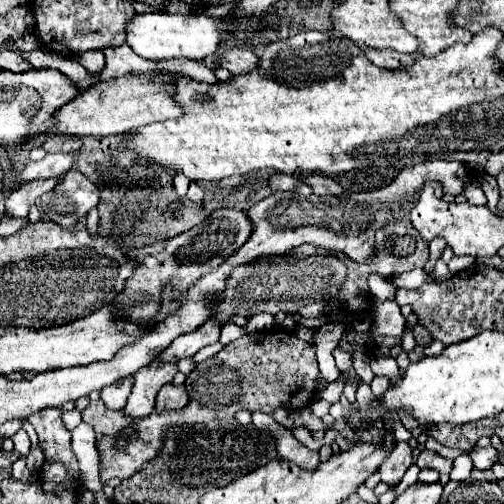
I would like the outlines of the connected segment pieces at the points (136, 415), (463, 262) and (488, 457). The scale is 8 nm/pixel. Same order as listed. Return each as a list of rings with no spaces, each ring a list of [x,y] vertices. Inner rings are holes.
[[[154,359],[146,369],[134,373],[134,387],[124,407],[124,413],[132,417],[132,421],[140,421],[154,411],[154,399],[162,385],[172,383],[178,373],[178,361],[162,363]]]
[[[454,256],[447,264],[449,270],[452,273],[458,273],[475,262],[475,258],[472,256]]]
[[[490,445],[490,447],[484,447],[484,449],[482,449],[482,447],[474,447],[472,453],[470,453],[470,457],[472,457],[476,469],[486,471],[486,469],[490,469],[494,463],[500,461],[502,453],[500,453],[496,447]]]

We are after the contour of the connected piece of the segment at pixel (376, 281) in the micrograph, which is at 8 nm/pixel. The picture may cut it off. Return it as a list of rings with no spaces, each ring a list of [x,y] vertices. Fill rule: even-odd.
[[[370,275],[370,291],[374,291],[374,297],[376,299],[380,299],[380,301],[384,301],[384,299],[394,299],[394,295],[396,295],[396,287],[390,283],[390,281],[386,281],[386,279],[382,279],[380,275],[376,277],[372,277]]]

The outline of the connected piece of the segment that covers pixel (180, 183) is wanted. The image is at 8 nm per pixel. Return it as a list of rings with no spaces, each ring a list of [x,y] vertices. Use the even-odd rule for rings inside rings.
[[[178,172],[173,177],[173,184],[176,193],[180,198],[185,198],[185,195],[188,191],[190,181],[187,177],[185,177],[182,173]]]

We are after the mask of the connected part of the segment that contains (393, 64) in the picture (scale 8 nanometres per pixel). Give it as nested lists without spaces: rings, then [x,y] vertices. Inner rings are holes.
[[[362,47],[364,55],[378,67],[386,67],[386,69],[398,69],[398,67],[406,67],[410,63],[416,61],[416,53],[414,55],[402,55],[398,51],[392,51],[392,49],[382,49],[382,51],[376,51],[376,49],[368,49],[368,47]]]

